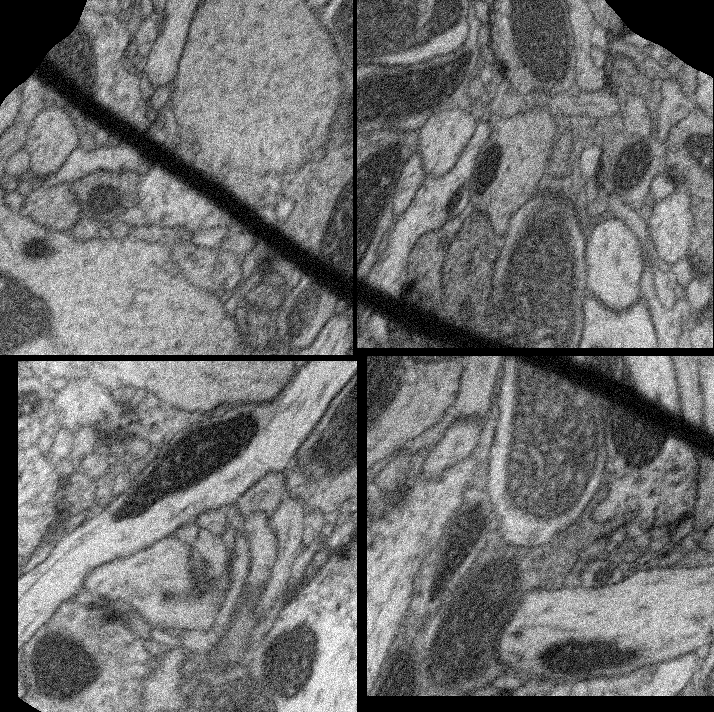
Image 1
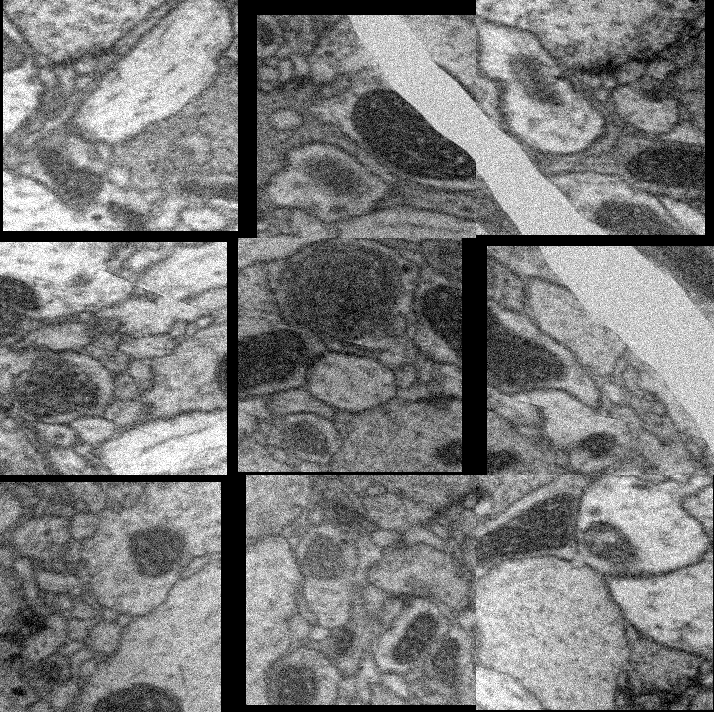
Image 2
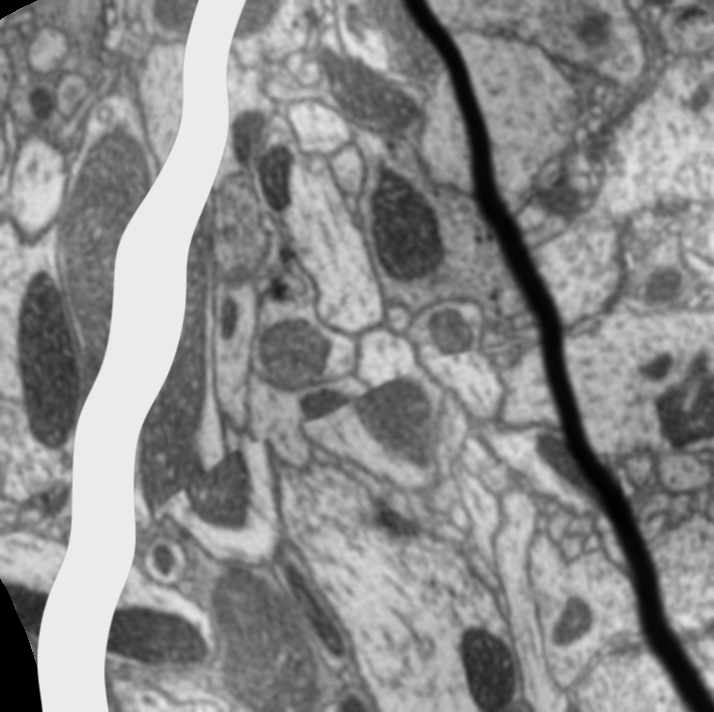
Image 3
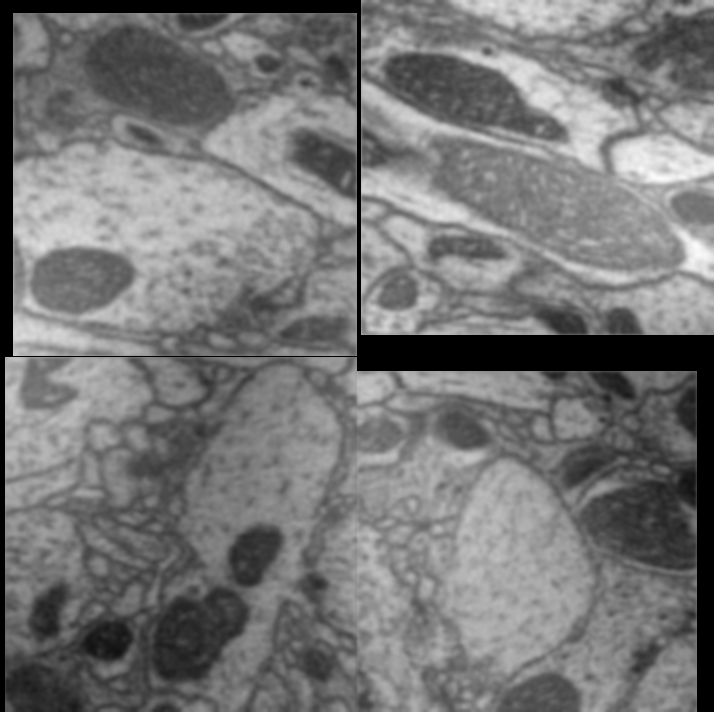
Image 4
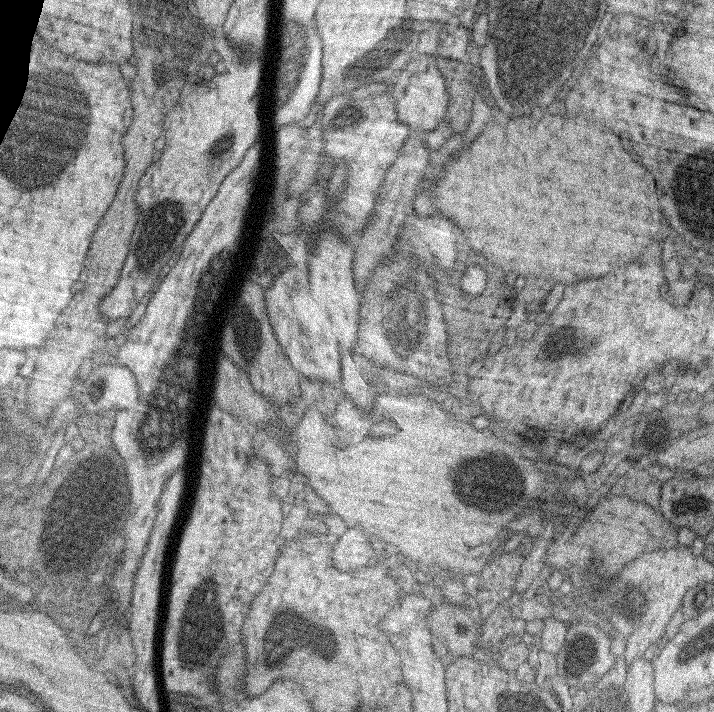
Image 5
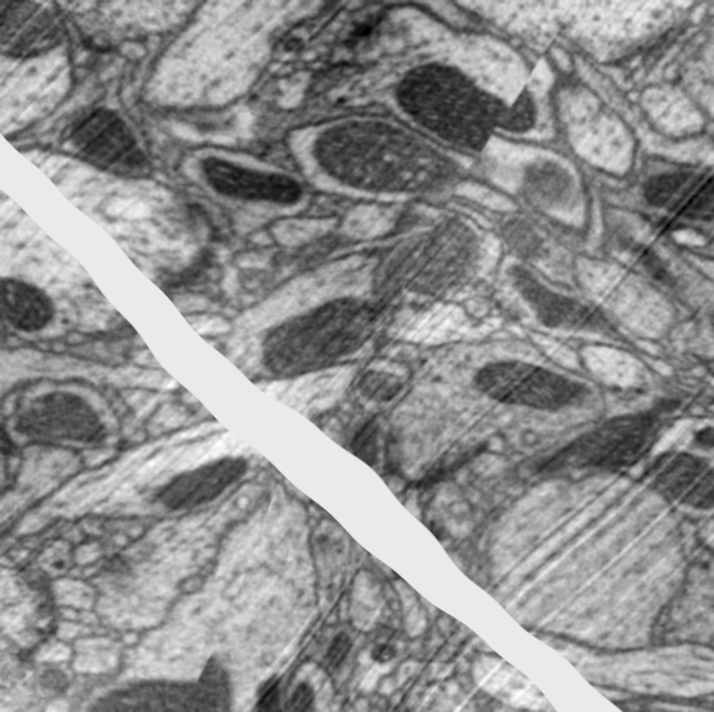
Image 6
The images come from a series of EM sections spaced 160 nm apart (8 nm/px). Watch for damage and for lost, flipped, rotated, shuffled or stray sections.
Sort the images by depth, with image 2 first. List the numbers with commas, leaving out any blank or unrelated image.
2, 6, 1, 3, 4, 5

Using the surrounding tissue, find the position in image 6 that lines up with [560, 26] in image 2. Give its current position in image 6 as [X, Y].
[590, 20]

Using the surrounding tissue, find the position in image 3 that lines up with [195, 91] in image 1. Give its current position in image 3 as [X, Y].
[545, 124]

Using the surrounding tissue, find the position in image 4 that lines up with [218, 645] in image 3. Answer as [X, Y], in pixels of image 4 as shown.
[172, 47]

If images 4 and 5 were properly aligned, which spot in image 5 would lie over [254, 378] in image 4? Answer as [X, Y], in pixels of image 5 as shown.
[346, 504]

